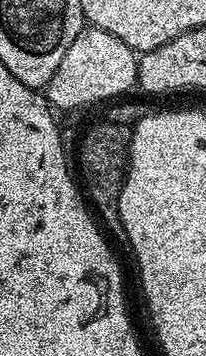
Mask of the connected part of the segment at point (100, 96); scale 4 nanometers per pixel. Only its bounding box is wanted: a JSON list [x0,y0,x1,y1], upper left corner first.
[45,26,139,112]

